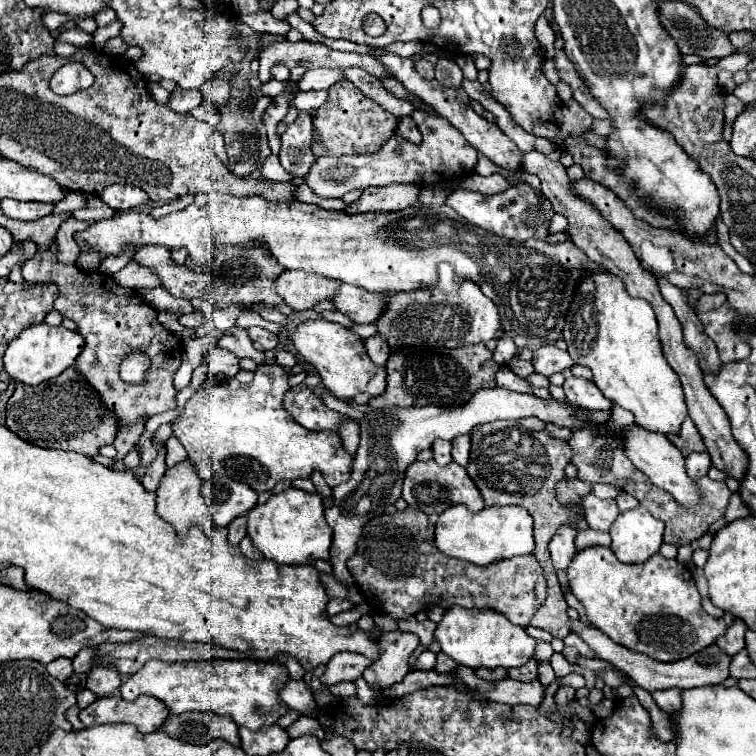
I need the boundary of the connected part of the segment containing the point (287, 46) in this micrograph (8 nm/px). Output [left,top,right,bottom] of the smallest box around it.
[258,40,388,82]

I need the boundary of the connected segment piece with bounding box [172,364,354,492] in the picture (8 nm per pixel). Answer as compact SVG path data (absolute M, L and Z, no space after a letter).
M264 364L264 368L260 366L256 370L250 384L240 384L236 378L218 385L212 385L206 380L194 392L194 396L186 402L182 416L172 422L172 428L174 436L184 444L188 458L194 462L202 480L208 480L212 474L230 476L232 480L248 484L256 492L272 490L278 480L310 478L310 474L316 470L324 474L324 480L330 488L348 480L354 458L344 450L340 436L336 432L308 432L306 428L300 428L300 424L296 424L282 408L282 398L288 388L288 372L278 364Z

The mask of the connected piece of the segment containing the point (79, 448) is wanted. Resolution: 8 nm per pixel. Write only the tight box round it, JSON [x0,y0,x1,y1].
[4,368,118,456]

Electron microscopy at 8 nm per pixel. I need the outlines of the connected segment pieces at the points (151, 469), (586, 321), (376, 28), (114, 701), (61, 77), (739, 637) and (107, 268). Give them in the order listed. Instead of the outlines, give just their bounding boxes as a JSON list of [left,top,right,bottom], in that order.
[[142,452,166,492],[562,274,688,434],[364,16,384,36],[80,696,168,734],[50,62,94,94],[716,618,748,656],[98,248,136,274]]

